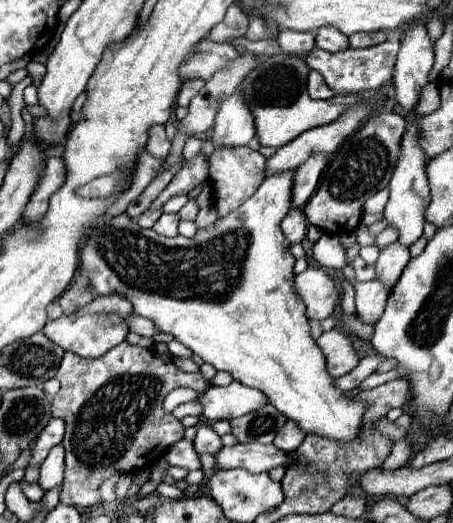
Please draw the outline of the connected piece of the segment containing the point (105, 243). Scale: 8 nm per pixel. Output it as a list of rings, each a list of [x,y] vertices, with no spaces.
[[[282,171],[282,173],[276,173],[276,175],[268,175],[262,181],[262,185],[258,187],[258,191],[246,203],[242,203],[230,215],[218,219],[214,225],[210,225],[206,229],[200,229],[194,235],[194,239],[186,239],[182,235],[176,235],[172,239],[162,237],[154,229],[142,229],[126,213],[112,217],[108,223],[98,223],[92,229],[92,233],[90,233],[88,241],[86,241],[86,247],[80,253],[82,271],[88,275],[90,287],[94,289],[94,293],[98,293],[98,295],[118,293],[118,295],[126,297],[134,305],[134,315],[142,315],[142,317],[154,321],[156,327],[158,327],[158,331],[174,335],[180,343],[184,343],[186,347],[190,347],[192,353],[200,355],[206,363],[214,365],[218,371],[230,373],[242,385],[260,389],[268,397],[268,403],[270,405],[274,405],[286,419],[296,421],[296,425],[300,427],[300,431],[312,433],[312,435],[320,435],[320,437],[326,437],[326,439],[332,439],[332,441],[338,441],[340,445],[348,445],[348,443],[352,443],[354,439],[360,437],[366,403],[356,401],[354,397],[348,397],[346,393],[342,393],[340,389],[336,389],[334,377],[328,375],[328,363],[324,363],[324,353],[320,351],[320,347],[316,347],[316,341],[310,337],[308,317],[304,315],[304,303],[300,303],[300,297],[296,297],[296,289],[294,289],[294,257],[290,253],[290,245],[288,245],[284,233],[280,231],[280,221],[292,209],[292,175],[294,175],[294,171]]]

